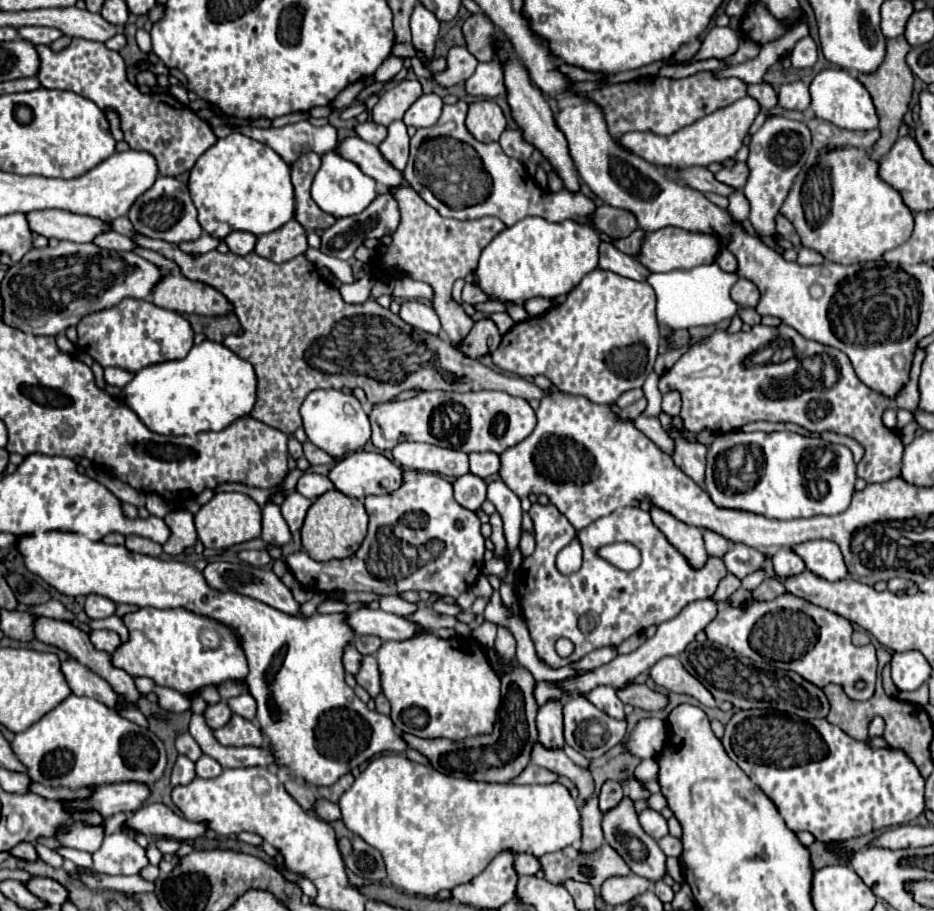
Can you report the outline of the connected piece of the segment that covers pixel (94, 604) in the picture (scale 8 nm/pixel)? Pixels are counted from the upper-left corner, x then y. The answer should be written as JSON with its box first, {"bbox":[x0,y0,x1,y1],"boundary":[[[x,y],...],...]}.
{"bbox":[85,594,117,618],"boundary":[[[89,594],[87,596],[87,602],[85,602],[85,614],[89,618],[109,618],[113,616],[117,610],[115,602],[111,602],[109,598],[105,596],[99,596],[99,594]]]}

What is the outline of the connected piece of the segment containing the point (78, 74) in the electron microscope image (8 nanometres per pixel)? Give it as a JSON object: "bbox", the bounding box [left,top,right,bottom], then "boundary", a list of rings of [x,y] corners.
{"bbox":[35,38,217,176],"boundary":[[[73,38],[71,44],[61,52],[53,52],[49,46],[35,46],[35,50],[39,54],[37,78],[41,86],[49,90],[73,90],[75,94],[95,102],[101,110],[117,112],[125,142],[133,150],[153,154],[157,158],[161,176],[179,176],[191,172],[197,158],[217,142],[211,126],[169,92],[139,92],[127,80],[125,62],[119,52],[107,50],[105,44]]]}

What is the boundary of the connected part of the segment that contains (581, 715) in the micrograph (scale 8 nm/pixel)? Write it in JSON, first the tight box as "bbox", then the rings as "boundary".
{"bbox":[565,696,627,758],"boundary":[[[573,696],[565,708],[565,742],[585,754],[599,758],[627,734],[627,720],[615,720],[595,708],[587,698]]]}

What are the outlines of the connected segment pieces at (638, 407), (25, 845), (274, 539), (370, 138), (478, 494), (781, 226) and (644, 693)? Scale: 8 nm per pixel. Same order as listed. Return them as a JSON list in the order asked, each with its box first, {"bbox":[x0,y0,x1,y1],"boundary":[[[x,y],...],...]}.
[{"bbox":[621,398,647,421],"boundary":[[[641,398],[641,400],[637,400],[635,404],[631,404],[631,406],[627,406],[623,412],[621,412],[621,419],[623,421],[633,421],[643,410],[645,410],[645,406],[647,406],[647,398]]]},{"bbox":[9,842,39,862],"boundary":[[[19,842],[19,844],[13,846],[9,852],[11,852],[11,856],[21,858],[21,860],[29,860],[29,862],[33,862],[33,860],[39,858],[37,852],[35,852],[35,848],[33,848],[33,844],[29,844],[29,842]]]},{"bbox":[261,502,293,546],"boundary":[[[267,502],[263,506],[263,534],[261,534],[261,538],[267,544],[277,544],[277,546],[285,546],[293,538],[277,504]]]},{"bbox":[355,120,387,146],"boundary":[[[367,120],[367,122],[355,126],[355,134],[357,134],[359,138],[363,138],[365,142],[379,146],[379,144],[385,140],[385,136],[387,136],[387,128],[381,126],[381,124],[375,124],[375,122],[371,122],[371,120]]]},{"bbox":[453,474,487,510],"boundary":[[[463,474],[459,478],[455,478],[453,482],[453,492],[455,492],[455,500],[467,508],[467,510],[479,510],[481,504],[487,498],[487,484],[483,478],[475,476],[475,474]]]},{"bbox":[775,214,801,250],"boundary":[[[779,214],[779,216],[775,218],[775,226],[777,226],[777,234],[781,234],[785,240],[793,242],[795,250],[799,250],[799,248],[801,248],[801,244],[799,244],[799,236],[797,236],[797,232],[795,232],[793,224],[791,224],[783,214]]]},{"bbox":[617,684,669,710],"boundary":[[[633,684],[625,690],[617,690],[617,696],[625,704],[631,704],[641,710],[663,710],[669,702],[669,698],[665,694],[659,694],[651,688],[647,688],[645,684]]]}]

